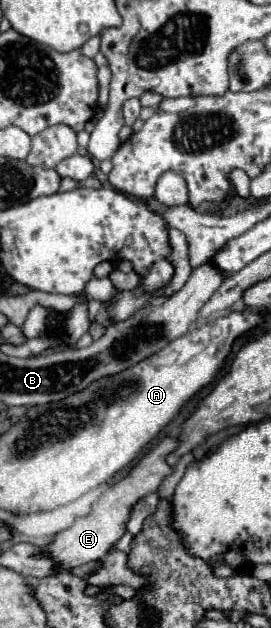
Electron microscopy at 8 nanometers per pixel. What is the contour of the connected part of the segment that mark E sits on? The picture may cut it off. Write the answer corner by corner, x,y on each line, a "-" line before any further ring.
164,438
162,442
158,442
148,454
144,454
140,458
140,462
118,482
114,482
100,498
98,502
92,504
92,510
86,516
78,516
74,520
72,526
68,526
66,530
58,532
52,542
48,546
42,548
42,552
54,562
58,572
72,572
74,568
100,560
110,548
112,544
126,532
124,524
128,520
128,512
132,508
132,504
140,498
144,498
150,492
156,492
156,488
160,486
160,482
164,480
164,476
168,476
172,472
172,468
164,462
166,454
170,454
176,448
176,438

